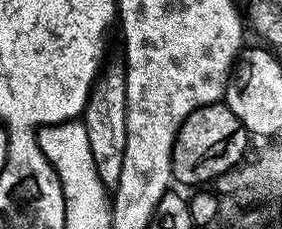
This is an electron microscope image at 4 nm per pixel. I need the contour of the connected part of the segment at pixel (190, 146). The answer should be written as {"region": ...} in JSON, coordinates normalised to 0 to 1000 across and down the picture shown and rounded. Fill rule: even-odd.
{"region":[[[791,441],[702,472],[645,524],[610,651],[610,773],[652,812],[709,821],[762,799],[773,769],[848,725],[883,668],[887,590],[858,524]]]}

